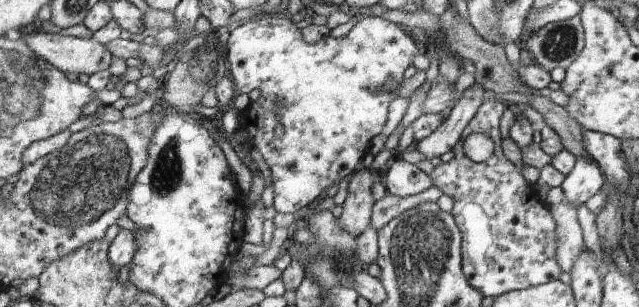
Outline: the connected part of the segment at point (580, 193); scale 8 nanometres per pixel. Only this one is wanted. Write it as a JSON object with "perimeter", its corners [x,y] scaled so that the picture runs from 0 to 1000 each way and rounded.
{"perimeter":[[[920,508],[901,515],[897,554],[884,570],[878,596],[884,645],[897,661],[903,681],[920,655],[936,619],[942,616],[947,583],[945,564],[933,524],[926,528]]]}

